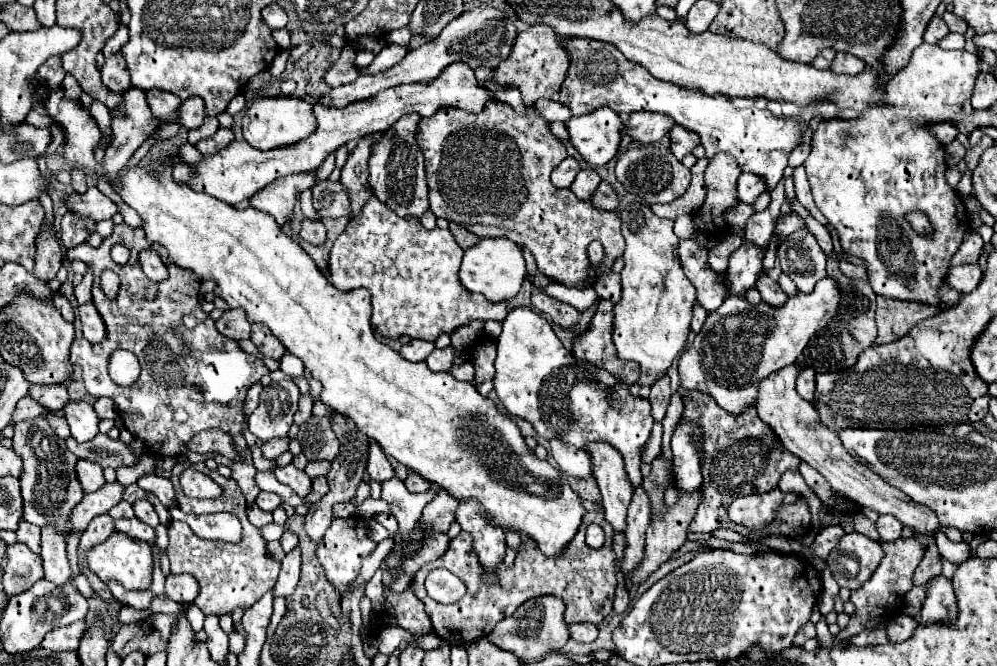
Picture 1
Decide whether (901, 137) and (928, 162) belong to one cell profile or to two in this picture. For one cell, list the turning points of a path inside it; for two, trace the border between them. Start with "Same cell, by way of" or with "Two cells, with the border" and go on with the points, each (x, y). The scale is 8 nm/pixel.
Same cell, by way of (918, 148)

